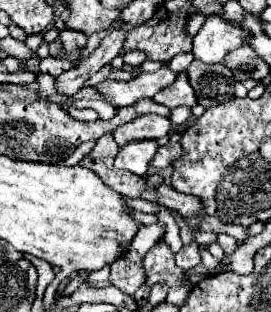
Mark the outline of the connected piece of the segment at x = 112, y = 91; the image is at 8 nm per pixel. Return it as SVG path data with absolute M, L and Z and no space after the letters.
M167 66L159 68L153 74L139 74L127 82L123 80L105 80L97 84L97 92L103 96L105 102L109 102L115 108L133 106L137 100L153 98L161 88L175 82L175 72L171 72Z

